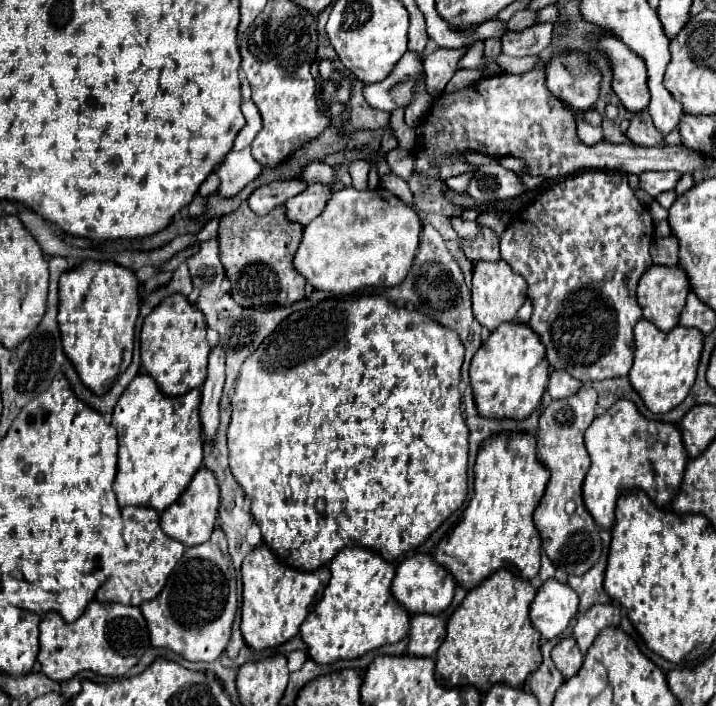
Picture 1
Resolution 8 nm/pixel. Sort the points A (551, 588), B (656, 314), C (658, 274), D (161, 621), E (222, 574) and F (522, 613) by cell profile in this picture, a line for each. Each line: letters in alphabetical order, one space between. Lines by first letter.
A
B C
D E
F

